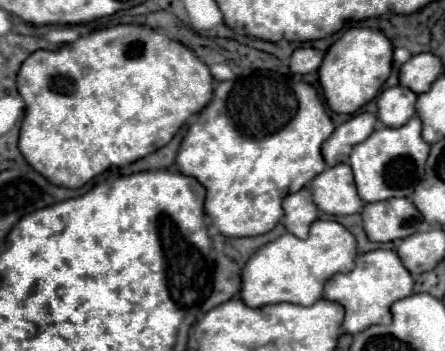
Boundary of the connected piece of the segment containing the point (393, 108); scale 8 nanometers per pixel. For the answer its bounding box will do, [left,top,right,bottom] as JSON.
[378,86,416,128]

